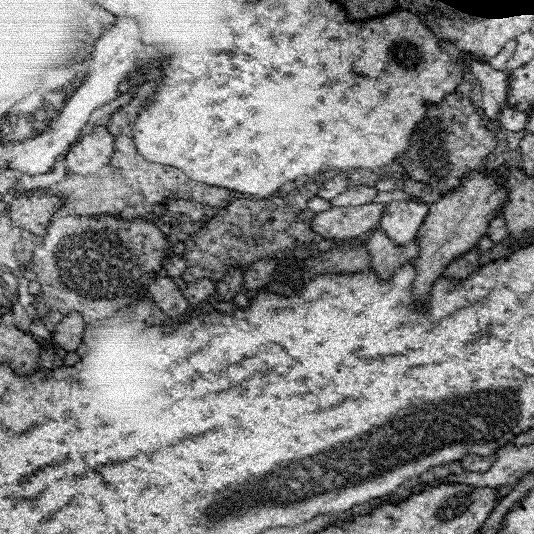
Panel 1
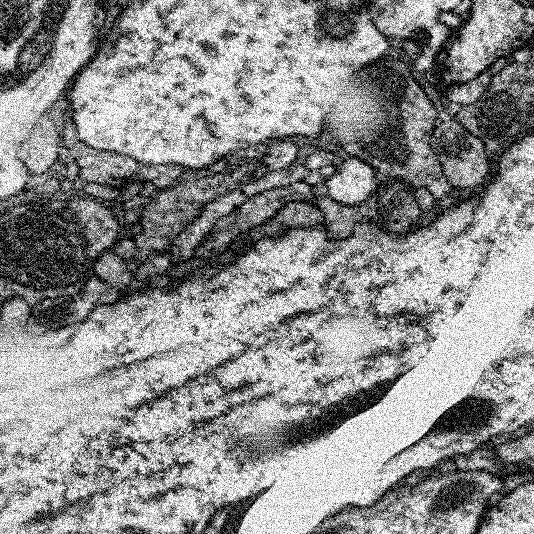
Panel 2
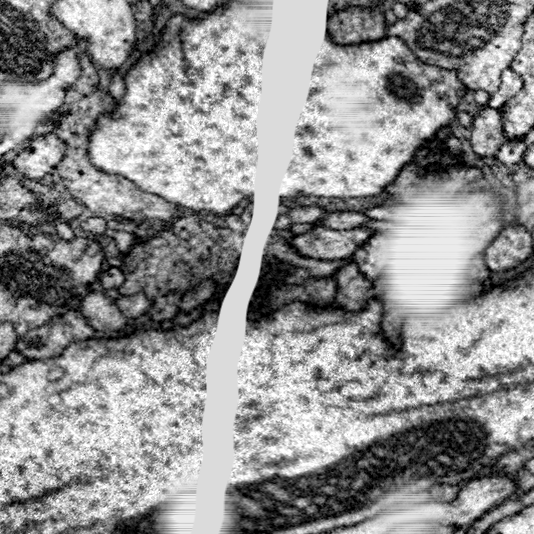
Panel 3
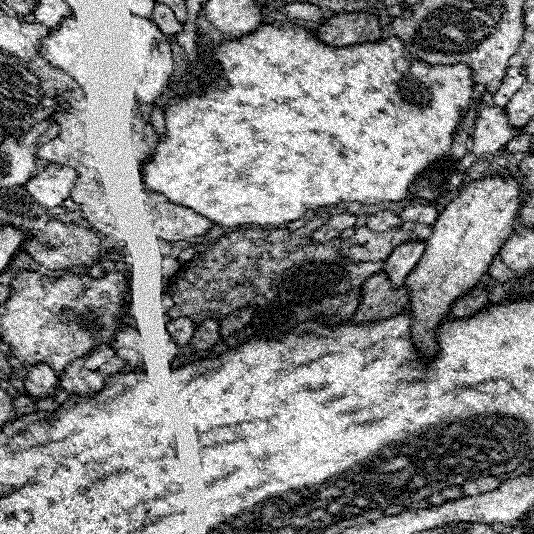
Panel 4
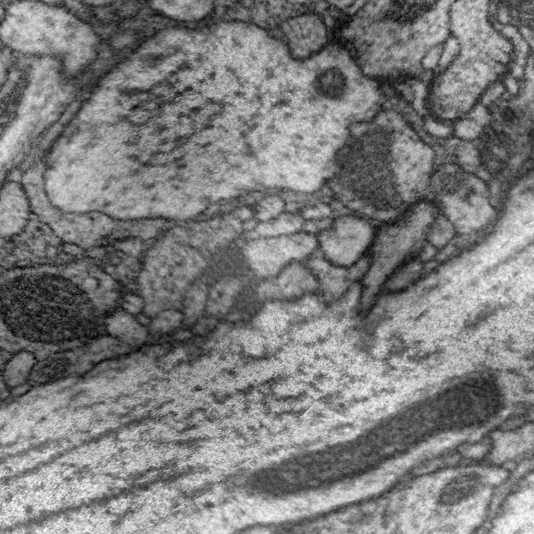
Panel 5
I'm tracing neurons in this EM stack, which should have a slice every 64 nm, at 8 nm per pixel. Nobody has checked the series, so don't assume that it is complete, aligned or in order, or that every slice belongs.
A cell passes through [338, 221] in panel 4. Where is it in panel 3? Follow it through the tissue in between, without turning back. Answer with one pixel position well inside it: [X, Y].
[307, 215]

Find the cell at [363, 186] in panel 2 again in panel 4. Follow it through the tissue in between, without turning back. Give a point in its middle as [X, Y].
[402, 261]

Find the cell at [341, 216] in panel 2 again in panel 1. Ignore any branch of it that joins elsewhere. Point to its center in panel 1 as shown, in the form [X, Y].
[386, 257]

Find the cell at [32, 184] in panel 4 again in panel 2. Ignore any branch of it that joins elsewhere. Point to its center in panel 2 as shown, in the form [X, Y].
[40, 151]

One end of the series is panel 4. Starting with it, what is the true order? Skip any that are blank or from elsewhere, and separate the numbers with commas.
4, 3, 1, 5, 2

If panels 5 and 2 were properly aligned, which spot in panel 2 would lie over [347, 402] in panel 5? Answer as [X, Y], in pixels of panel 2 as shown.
[312, 367]

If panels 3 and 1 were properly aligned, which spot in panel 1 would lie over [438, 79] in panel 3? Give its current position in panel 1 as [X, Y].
[451, 49]

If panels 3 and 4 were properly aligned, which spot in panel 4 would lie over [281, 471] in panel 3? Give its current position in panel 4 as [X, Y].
[301, 480]

